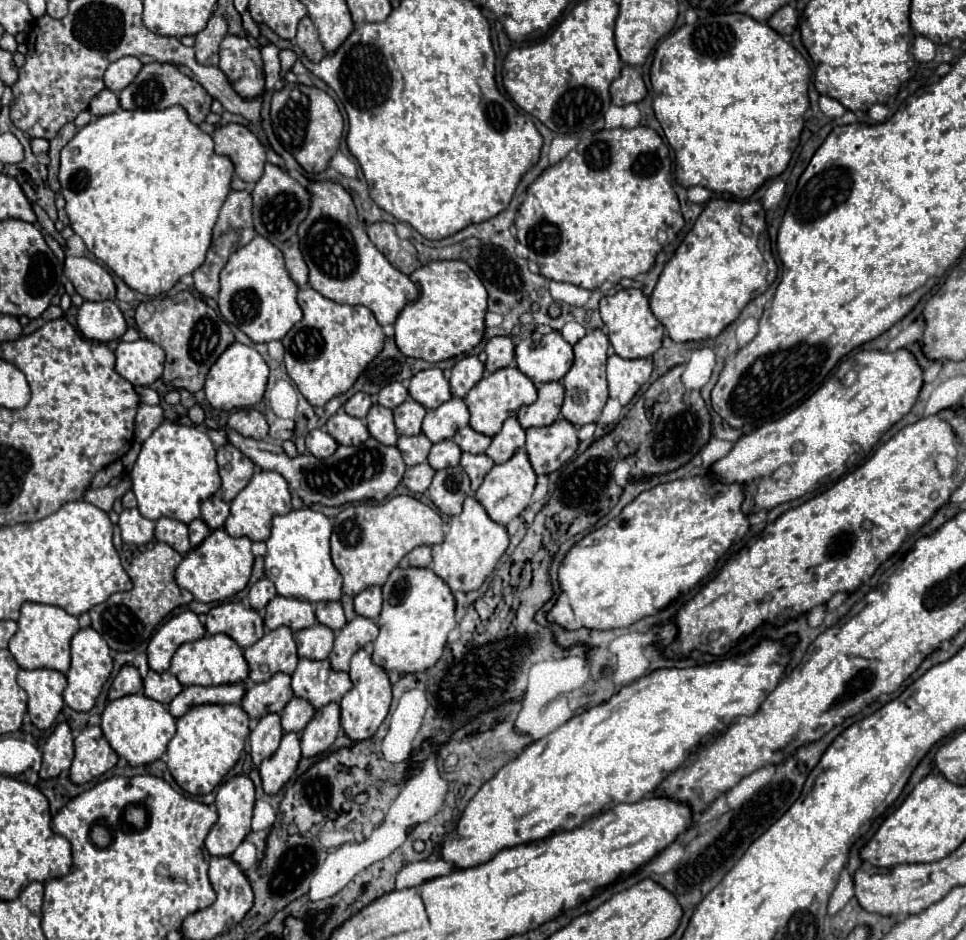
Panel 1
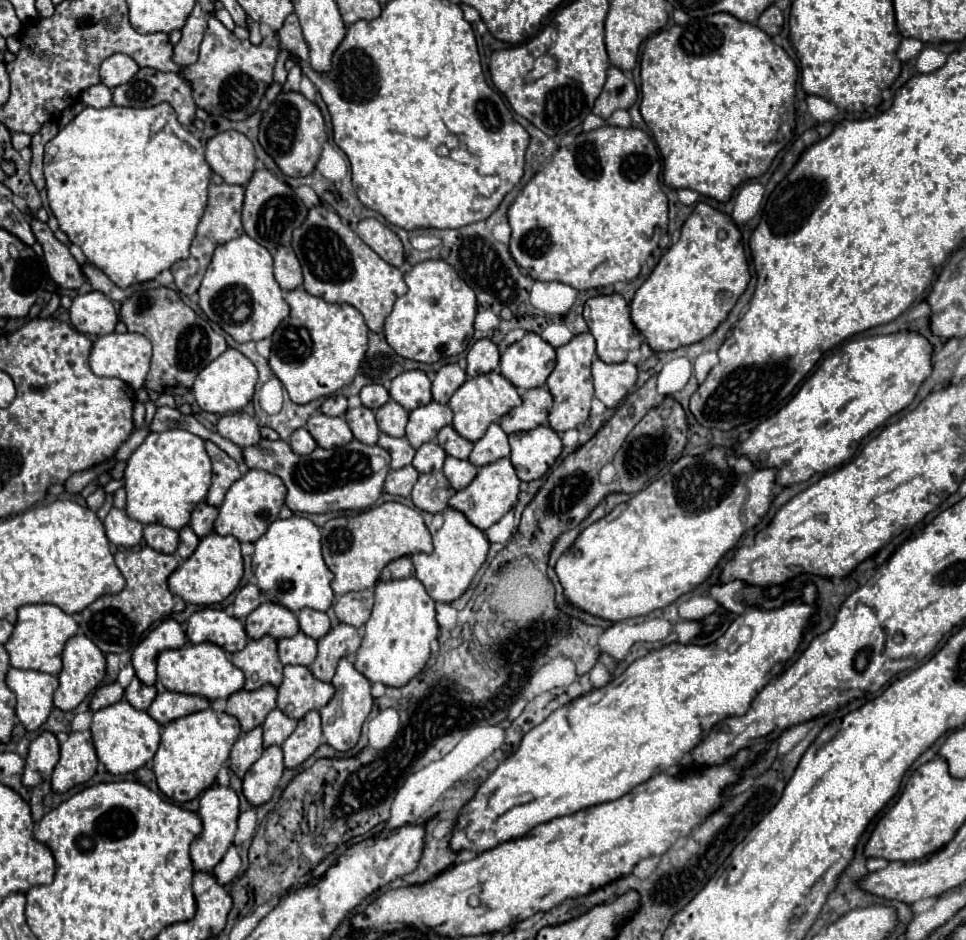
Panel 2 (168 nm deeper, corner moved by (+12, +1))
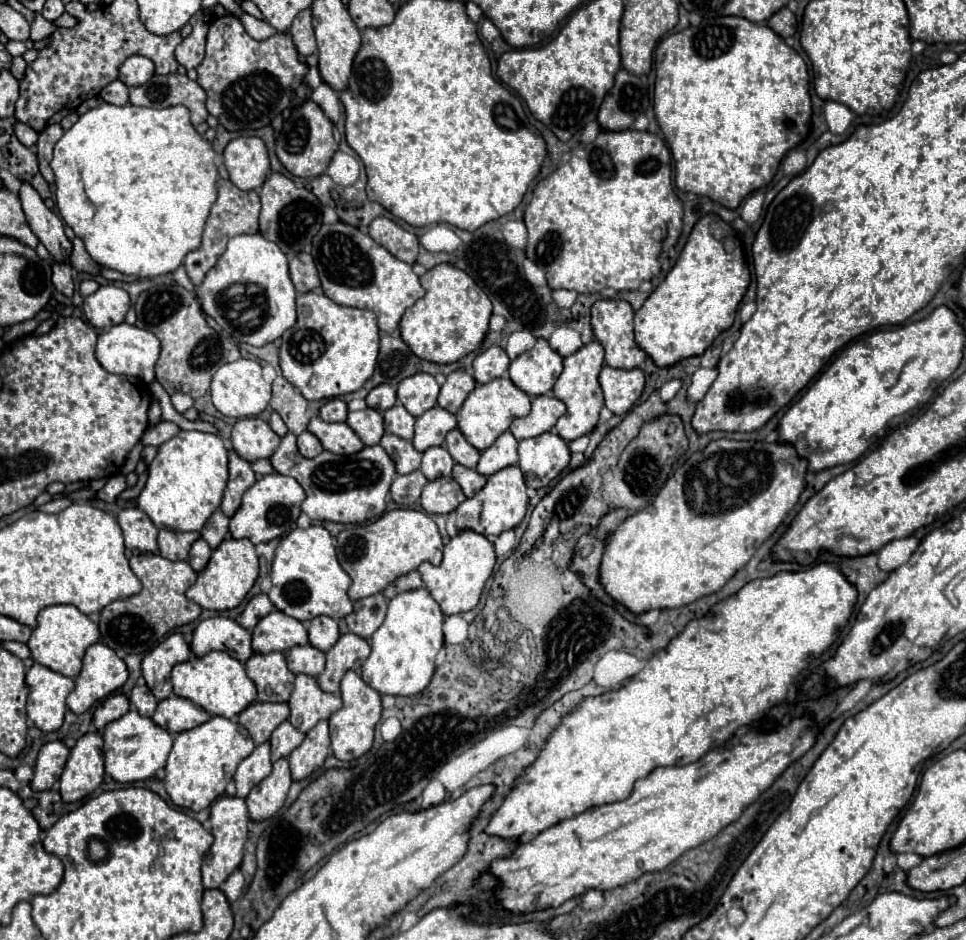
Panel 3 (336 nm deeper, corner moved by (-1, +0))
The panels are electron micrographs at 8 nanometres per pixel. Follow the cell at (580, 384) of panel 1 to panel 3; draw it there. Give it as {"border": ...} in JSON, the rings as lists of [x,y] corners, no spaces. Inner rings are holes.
{"border":[[[591,341],[583,345],[579,351],[563,359],[563,373],[555,381],[553,393],[567,405],[567,413],[557,421],[557,433],[569,443],[581,435],[587,435],[595,429],[599,421],[599,411],[603,407],[603,389],[599,385],[599,373],[603,367],[605,349],[599,341]]]}

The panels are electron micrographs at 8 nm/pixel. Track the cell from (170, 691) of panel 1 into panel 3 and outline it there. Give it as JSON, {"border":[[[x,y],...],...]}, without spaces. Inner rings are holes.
{"border":[[[135,685],[133,691],[131,691],[129,701],[145,717],[151,717],[155,713],[155,709],[157,709],[157,703],[159,703],[155,699],[155,695],[147,689],[147,685]]]}

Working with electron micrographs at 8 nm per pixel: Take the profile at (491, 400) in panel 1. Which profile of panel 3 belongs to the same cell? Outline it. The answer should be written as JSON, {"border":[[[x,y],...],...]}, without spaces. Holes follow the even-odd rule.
{"border":[[[507,375],[497,377],[485,385],[477,385],[465,399],[463,407],[457,413],[457,423],[461,433],[467,437],[475,449],[483,451],[495,443],[495,439],[509,429],[511,421],[517,417],[525,417],[531,411],[531,399],[523,393]]]}

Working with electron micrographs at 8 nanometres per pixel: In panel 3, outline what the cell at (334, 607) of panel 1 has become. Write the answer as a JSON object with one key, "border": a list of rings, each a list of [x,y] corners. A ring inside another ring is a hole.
{"border":[[[319,615],[311,619],[309,623],[309,643],[311,645],[315,645],[321,651],[327,651],[331,649],[331,645],[335,645],[337,639],[339,639],[339,627],[335,619],[327,615]]]}

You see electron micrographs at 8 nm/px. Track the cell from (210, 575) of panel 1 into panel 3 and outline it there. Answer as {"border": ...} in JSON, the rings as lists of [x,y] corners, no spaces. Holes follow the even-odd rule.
{"border":[[[227,537],[223,543],[213,551],[207,567],[197,575],[195,585],[187,589],[187,597],[201,605],[203,609],[213,609],[213,611],[227,611],[237,607],[249,589],[253,587],[255,579],[259,575],[259,559],[255,553],[255,545],[249,539],[233,539]]]}

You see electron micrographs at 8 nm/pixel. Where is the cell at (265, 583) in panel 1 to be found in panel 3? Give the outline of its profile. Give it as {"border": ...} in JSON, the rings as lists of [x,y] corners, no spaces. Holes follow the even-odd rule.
{"border":[[[259,593],[259,595],[255,595],[255,597],[249,599],[249,603],[245,605],[245,611],[243,611],[239,623],[241,623],[245,629],[251,631],[251,629],[257,625],[257,621],[259,621],[261,617],[265,617],[267,613],[271,613],[273,609],[275,609],[275,607],[273,607],[273,603],[269,601],[269,597],[267,597],[265,593]]]}

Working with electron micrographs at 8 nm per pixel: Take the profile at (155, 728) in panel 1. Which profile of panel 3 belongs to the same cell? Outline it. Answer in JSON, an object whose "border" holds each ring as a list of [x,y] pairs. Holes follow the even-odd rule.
{"border":[[[129,709],[123,717],[111,721],[103,729],[103,739],[105,739],[105,771],[119,783],[131,783],[139,779],[149,779],[155,775],[159,767],[165,765],[171,745],[173,745],[173,735],[155,725],[151,717],[139,715],[137,709]]]}

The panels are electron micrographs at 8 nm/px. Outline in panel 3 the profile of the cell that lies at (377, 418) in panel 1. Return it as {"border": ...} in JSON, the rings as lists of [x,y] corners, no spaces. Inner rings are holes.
{"border":[[[367,407],[363,411],[355,411],[349,413],[347,417],[347,425],[351,425],[351,429],[355,433],[359,433],[359,439],[365,445],[377,445],[385,433],[383,429],[383,417],[379,411]]]}

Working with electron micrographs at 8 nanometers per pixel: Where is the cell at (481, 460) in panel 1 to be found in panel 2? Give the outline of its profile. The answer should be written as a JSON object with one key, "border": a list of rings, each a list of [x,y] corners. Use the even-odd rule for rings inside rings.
{"border":[[[448,456],[444,460],[444,476],[448,478],[448,482],[454,490],[466,488],[474,480],[476,472],[478,472],[478,468],[474,464],[470,464],[468,460],[454,460],[452,456]]]}

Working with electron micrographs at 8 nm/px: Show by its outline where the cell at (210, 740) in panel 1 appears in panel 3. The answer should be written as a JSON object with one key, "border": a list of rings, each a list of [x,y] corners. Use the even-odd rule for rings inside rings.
{"border":[[[211,717],[209,721],[205,721],[203,725],[197,725],[195,729],[183,731],[175,737],[173,743],[173,751],[169,753],[167,765],[165,765],[165,789],[171,797],[171,801],[177,807],[185,807],[191,811],[201,811],[205,807],[209,807],[215,799],[219,799],[225,793],[227,783],[233,779],[237,765],[255,749],[255,743],[251,741],[249,733],[233,719],[227,717]]]}

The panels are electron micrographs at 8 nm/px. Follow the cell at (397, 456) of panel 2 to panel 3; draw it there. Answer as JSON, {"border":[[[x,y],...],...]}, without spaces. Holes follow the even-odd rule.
{"border":[[[385,433],[383,439],[381,439],[381,447],[395,461],[395,467],[397,467],[399,475],[407,475],[407,473],[419,469],[423,455],[413,447],[411,441],[401,439],[397,435],[391,435],[391,433]]]}

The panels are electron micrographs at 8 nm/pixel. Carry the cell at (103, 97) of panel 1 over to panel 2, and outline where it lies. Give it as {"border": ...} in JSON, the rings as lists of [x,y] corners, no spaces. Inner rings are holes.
{"border":[[[102,82],[94,84],[86,92],[82,92],[82,102],[92,108],[106,108],[112,104],[112,90]]]}

